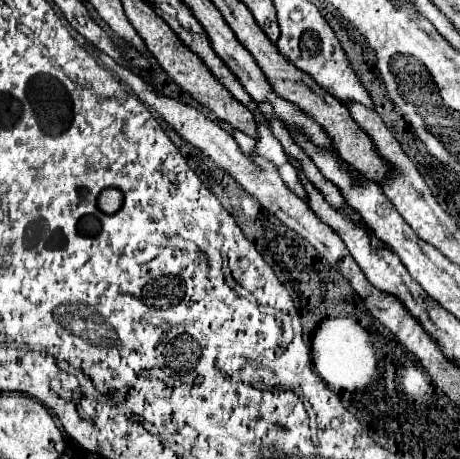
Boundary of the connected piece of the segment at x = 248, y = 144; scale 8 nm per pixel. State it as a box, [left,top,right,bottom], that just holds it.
[234,131,256,153]

